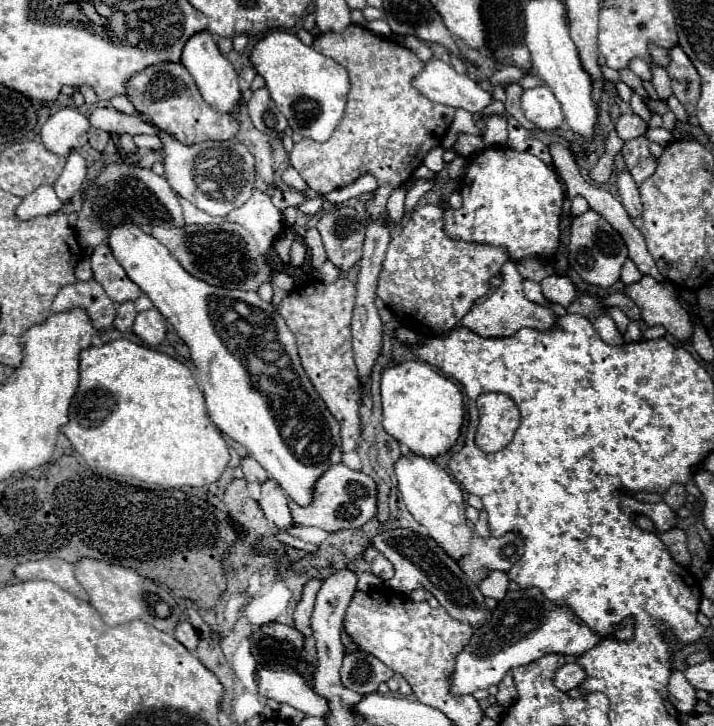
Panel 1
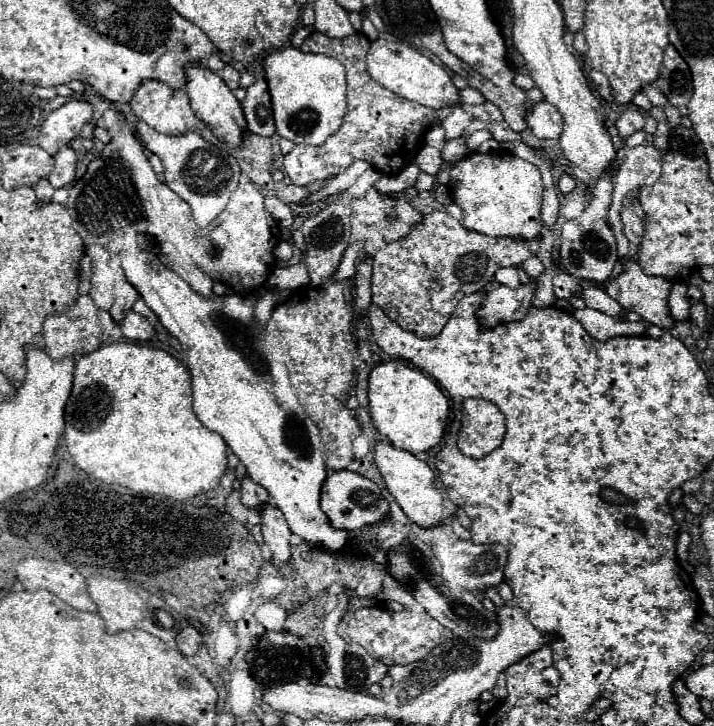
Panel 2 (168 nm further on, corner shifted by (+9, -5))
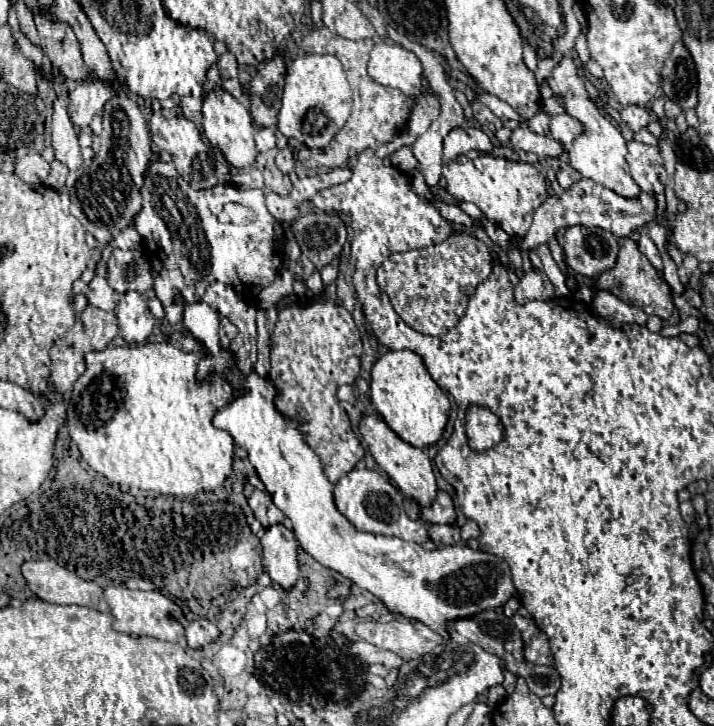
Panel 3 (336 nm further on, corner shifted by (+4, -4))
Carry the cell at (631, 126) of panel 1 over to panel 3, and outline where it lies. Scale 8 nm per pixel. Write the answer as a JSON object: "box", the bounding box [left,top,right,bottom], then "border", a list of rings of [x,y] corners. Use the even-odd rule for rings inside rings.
{"box":[620,105,650,131],"border":[[[630,105],[630,107],[624,107],[620,111],[622,115],[622,121],[632,129],[632,131],[638,131],[642,127],[646,127],[650,123],[650,113],[644,109],[644,107],[638,107],[638,105]]]}

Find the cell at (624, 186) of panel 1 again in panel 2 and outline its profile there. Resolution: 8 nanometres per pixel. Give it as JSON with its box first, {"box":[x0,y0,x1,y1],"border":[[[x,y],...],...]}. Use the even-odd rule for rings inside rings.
{"box":[621,208,643,246],"border":[[[623,208],[621,212],[621,222],[623,222],[623,234],[627,236],[627,240],[637,246],[641,242],[641,236],[643,236],[643,218],[637,216],[631,208]]]}

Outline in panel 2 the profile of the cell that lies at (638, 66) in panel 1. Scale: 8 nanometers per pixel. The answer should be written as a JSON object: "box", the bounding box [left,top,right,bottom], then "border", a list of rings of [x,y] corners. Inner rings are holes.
{"box":[643,86,667,106],"border":[[[647,86],[647,88],[643,88],[643,92],[645,92],[645,96],[649,98],[649,102],[651,102],[653,106],[665,106],[665,104],[667,104],[665,96],[663,96],[663,94],[661,94],[657,88]]]}

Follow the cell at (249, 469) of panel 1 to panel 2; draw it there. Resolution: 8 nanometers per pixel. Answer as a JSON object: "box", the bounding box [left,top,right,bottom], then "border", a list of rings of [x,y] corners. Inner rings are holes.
{"box":[241,476,269,508],"border":[[[249,476],[243,478],[241,482],[241,502],[245,506],[251,506],[251,508],[259,508],[263,506],[265,502],[269,500],[269,492],[265,492],[265,488],[257,482],[253,482]]]}

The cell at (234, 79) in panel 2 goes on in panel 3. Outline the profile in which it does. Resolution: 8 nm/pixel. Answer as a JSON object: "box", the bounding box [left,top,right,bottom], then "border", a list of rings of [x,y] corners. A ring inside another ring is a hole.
{"box":[218,53,238,79],"border":[[[226,53],[222,57],[218,57],[218,69],[220,69],[220,77],[222,79],[230,79],[230,77],[238,77],[238,65],[232,53]]]}

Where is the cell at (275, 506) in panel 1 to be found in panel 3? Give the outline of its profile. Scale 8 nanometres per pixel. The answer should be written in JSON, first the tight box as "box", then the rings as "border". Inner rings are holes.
{"box":[260,523,298,589],"border":[[[282,523],[272,525],[264,531],[260,541],[264,547],[264,567],[268,569],[272,583],[290,589],[298,579],[298,541],[292,529]]]}

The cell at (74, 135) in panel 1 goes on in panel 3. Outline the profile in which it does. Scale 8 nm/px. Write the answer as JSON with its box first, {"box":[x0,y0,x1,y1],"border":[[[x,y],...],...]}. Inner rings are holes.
{"box":[68,81,110,127],"border":[[[84,81],[78,83],[78,87],[74,91],[70,91],[68,95],[70,105],[68,105],[68,115],[74,123],[74,127],[88,127],[92,117],[102,113],[104,103],[110,99],[110,89],[100,81]]]}

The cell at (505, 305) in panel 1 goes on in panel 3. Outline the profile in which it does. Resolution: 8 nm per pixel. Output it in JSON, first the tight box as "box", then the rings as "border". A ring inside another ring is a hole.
{"box":[514,271,554,305],"border":[[[530,271],[520,277],[520,283],[514,289],[516,303],[524,305],[526,301],[550,301],[554,297],[554,285],[546,277],[544,271]]]}

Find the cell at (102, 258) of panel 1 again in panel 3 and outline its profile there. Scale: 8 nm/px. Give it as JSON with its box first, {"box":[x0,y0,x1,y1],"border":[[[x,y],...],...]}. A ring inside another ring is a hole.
{"box":[88,277,116,311],"border":[[[94,277],[92,283],[88,285],[88,303],[104,309],[104,311],[114,311],[116,309],[116,295],[112,291],[112,287],[108,285],[108,281],[104,277]]]}

